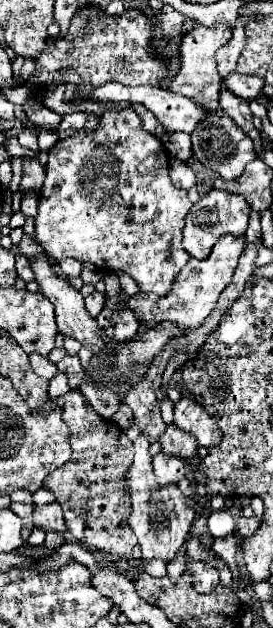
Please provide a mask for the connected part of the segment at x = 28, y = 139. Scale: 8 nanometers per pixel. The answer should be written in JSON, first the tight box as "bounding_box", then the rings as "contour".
{"bounding_box":[19,125,39,151],"contour":[[[25,125],[25,129],[19,133],[19,143],[23,145],[23,147],[27,147],[27,149],[31,149],[31,151],[39,151],[39,147],[37,147],[37,135],[35,135],[35,131],[31,129],[31,125]]]}

